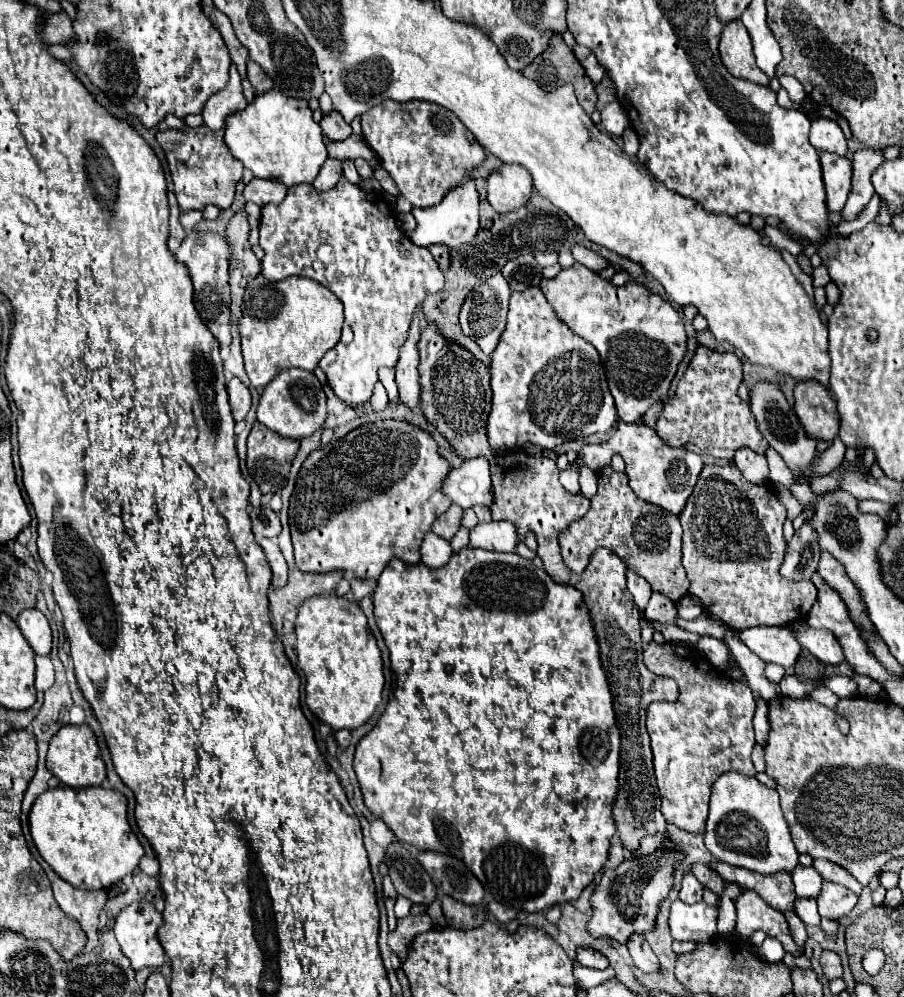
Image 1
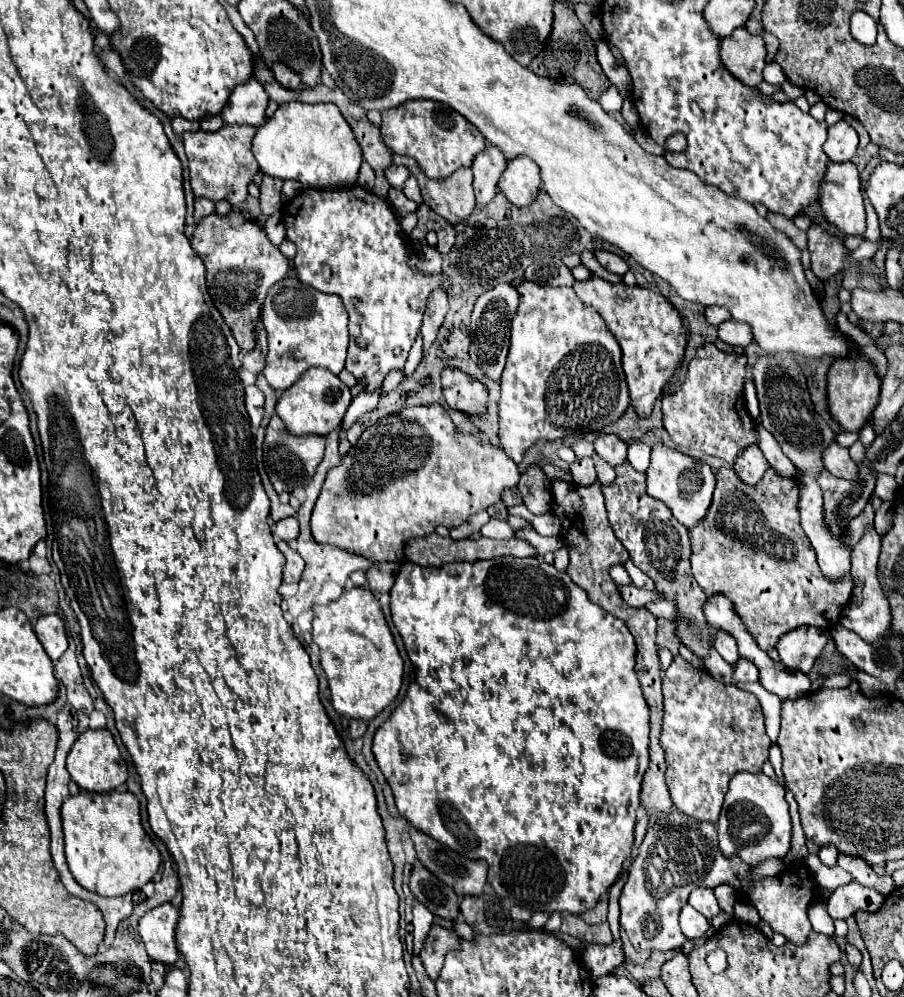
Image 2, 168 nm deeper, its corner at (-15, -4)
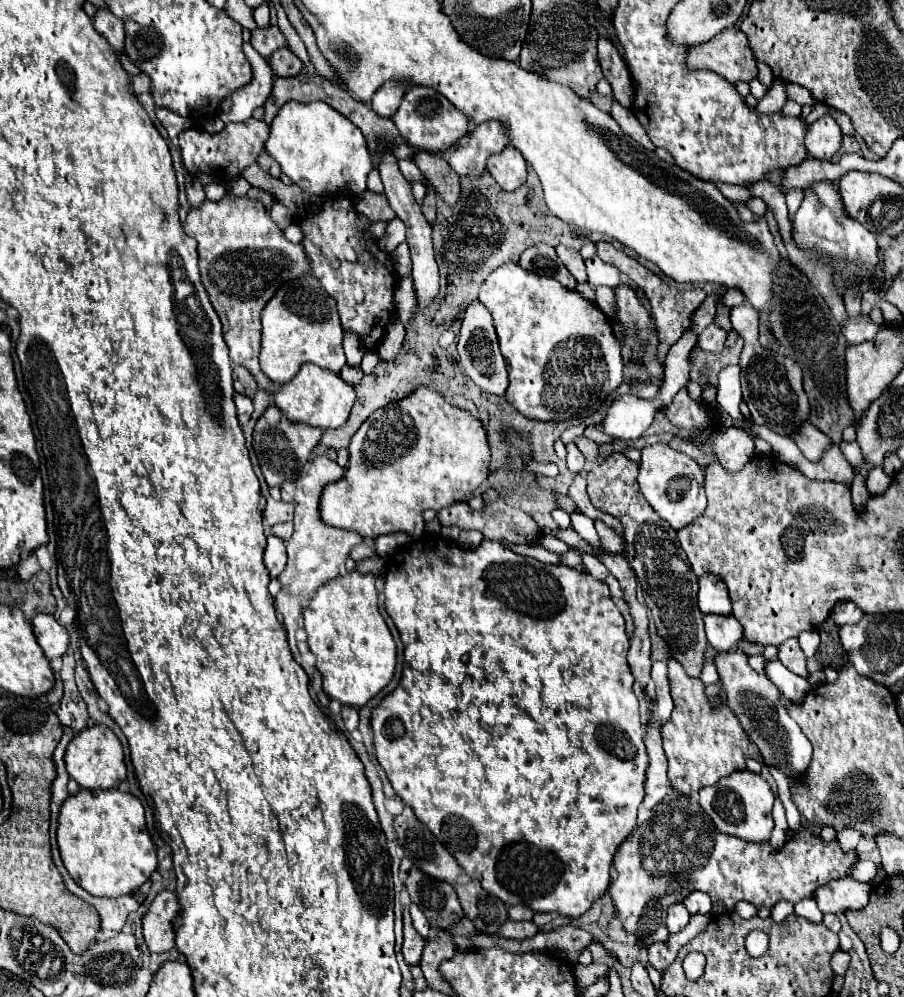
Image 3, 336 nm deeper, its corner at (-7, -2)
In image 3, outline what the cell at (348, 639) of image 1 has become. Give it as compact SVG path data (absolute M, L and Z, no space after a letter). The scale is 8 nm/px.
M357 570L339 576L317 590L315 598L303 610L309 650L317 658L317 670L323 676L323 692L343 706L363 708L381 692L395 672L395 642L379 614L375 578Z

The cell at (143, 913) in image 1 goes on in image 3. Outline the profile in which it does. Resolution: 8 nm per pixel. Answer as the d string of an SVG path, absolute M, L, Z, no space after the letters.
M163 890L157 894L153 904L143 916L143 938L147 948L157 954L165 954L175 948L173 920L179 912L177 896L171 890Z

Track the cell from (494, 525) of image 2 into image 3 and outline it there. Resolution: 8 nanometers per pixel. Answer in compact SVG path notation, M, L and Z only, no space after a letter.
M509 546L509 550L513 550L515 554L523 554L523 556L531 556L539 562L549 562L549 564L559 564L559 554L547 552L543 546Z

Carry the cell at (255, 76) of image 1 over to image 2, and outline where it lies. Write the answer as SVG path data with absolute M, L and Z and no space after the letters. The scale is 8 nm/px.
M277 60L275 64L271 64L271 70L275 72L275 78L279 80L279 84L283 84L285 88L291 88L291 90L303 88L301 76L295 70L291 70L287 64L283 64L283 62Z

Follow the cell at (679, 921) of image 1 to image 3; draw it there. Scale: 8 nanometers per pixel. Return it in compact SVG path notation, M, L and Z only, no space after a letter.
M675 904L675 906L667 908L667 922L665 924L667 924L669 932L675 934L687 926L689 918L691 918L691 914L687 912L687 908L683 904Z

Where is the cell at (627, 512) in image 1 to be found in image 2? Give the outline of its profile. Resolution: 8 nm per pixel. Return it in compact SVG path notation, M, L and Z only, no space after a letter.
M629 462L617 466L615 472L617 472L615 482L609 486L601 486L615 536L631 554L631 560L635 562L635 566L641 568L655 582L655 590L661 592L665 600L673 600L677 604L679 620L675 622L675 634L679 642L699 658L707 658L713 646L709 624L703 612L703 604L707 596L699 588L699 584L695 584L695 578L691 574L691 564L689 564L691 544L689 544L687 528L683 528L683 524L679 524L671 516L669 508L663 502L647 496L643 472L633 470Z

